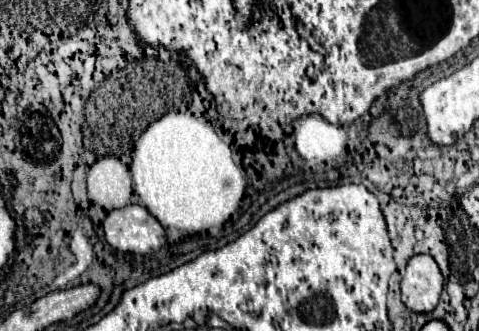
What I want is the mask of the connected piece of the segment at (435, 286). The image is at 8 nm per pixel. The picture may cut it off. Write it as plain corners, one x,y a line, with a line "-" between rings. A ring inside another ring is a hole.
415,255
401,279
401,301
413,313
431,313
443,291
443,275
431,255

